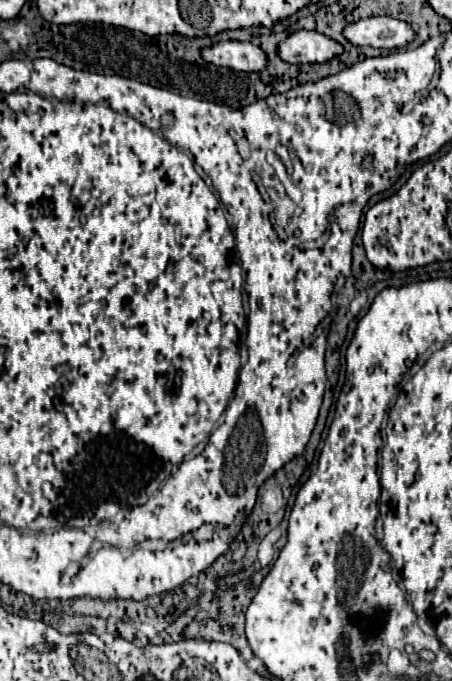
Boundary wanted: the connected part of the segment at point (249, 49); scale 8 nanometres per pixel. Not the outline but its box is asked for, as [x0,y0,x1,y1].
[201,41,267,73]

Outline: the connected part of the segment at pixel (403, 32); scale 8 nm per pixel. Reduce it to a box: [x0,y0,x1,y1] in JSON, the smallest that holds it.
[343,17,415,49]

